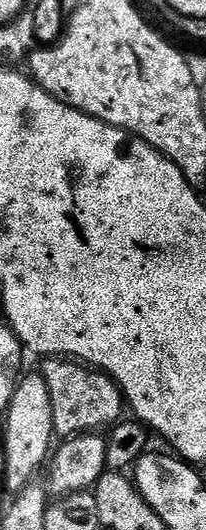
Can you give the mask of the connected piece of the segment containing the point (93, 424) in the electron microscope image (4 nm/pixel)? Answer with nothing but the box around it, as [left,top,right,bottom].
[39,358,127,439]

